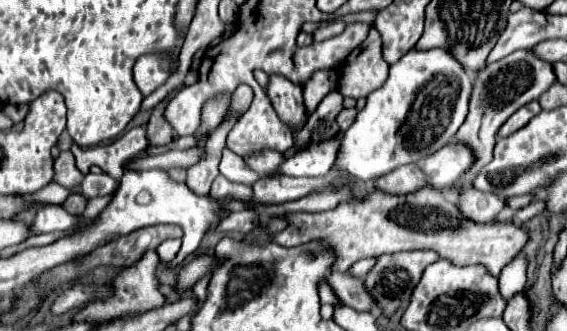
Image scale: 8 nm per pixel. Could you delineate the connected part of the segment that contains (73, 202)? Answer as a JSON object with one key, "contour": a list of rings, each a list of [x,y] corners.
{"contour":[[[73,194],[73,196],[67,198],[67,202],[63,204],[63,208],[65,208],[69,214],[83,214],[85,204],[87,204],[87,198],[83,198],[83,196],[79,196],[79,194]]]}

